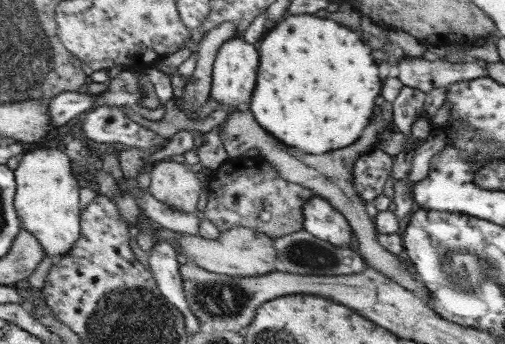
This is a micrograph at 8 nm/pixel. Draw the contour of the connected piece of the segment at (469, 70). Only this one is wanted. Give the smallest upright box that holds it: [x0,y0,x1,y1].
[395,56,488,93]

